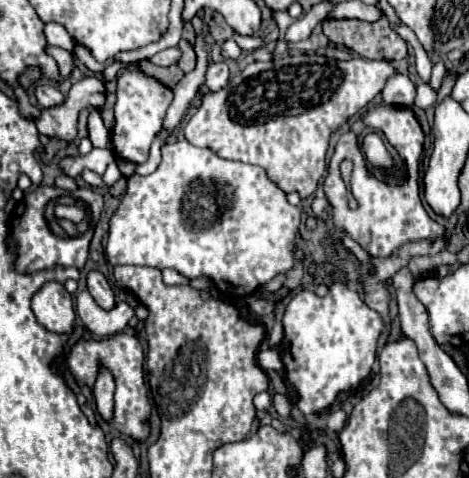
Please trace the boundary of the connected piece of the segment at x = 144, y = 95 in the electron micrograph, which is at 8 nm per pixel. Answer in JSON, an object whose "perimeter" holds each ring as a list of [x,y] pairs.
{"perimeter":[[[139,68],[125,70],[117,78],[117,104],[115,104],[115,128],[113,128],[113,146],[115,154],[123,160],[143,164],[149,158],[149,148],[155,136],[163,132],[163,122],[169,104],[173,102],[173,90],[161,80],[145,74]]]}

